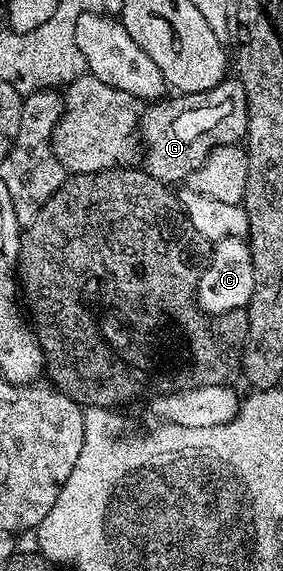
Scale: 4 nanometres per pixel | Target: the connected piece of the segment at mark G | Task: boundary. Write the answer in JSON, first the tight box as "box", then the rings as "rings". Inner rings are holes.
{"box":[140,78,249,184],"rings":[[[225,78],[210,91],[181,93],[169,98],[155,101],[147,107],[141,119],[140,132],[146,140],[146,160],[143,167],[152,177],[167,184],[185,181],[198,166],[204,164],[212,149],[222,145],[237,145],[247,137],[249,110],[248,92],[238,78]]]}

